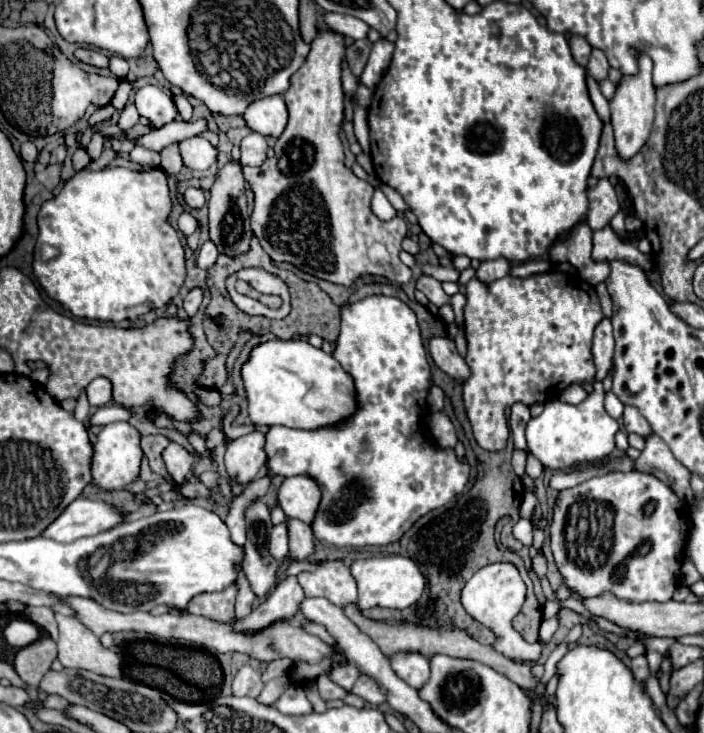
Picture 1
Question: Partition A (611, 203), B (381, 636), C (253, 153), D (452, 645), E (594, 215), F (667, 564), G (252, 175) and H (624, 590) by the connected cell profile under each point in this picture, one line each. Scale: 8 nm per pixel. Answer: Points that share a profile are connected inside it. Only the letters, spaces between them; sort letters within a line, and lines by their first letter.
A E
B D
C
F H
G

